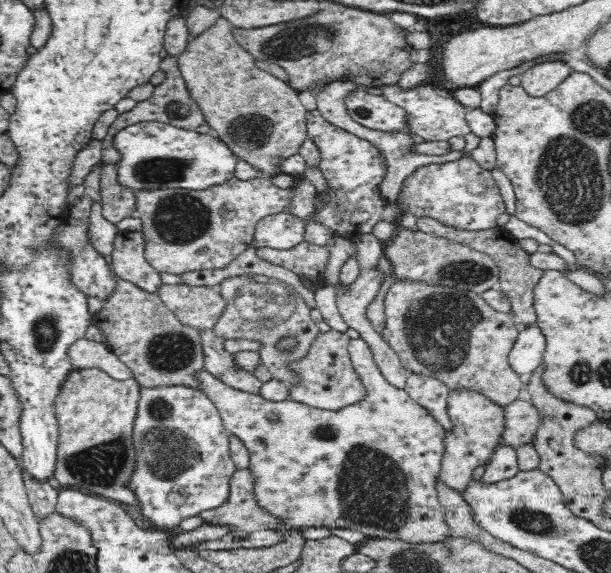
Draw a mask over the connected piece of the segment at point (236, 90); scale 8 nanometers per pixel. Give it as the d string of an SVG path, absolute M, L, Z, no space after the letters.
M220 16L206 32L190 39L183 54L178 57L177 67L183 76L187 91L203 114L205 124L215 130L215 136L222 140L238 157L247 162L253 170L271 178L282 174L282 162L300 152L307 135L306 108L298 99L299 92L286 81L272 76L255 65L255 59L232 34L233 24Z

